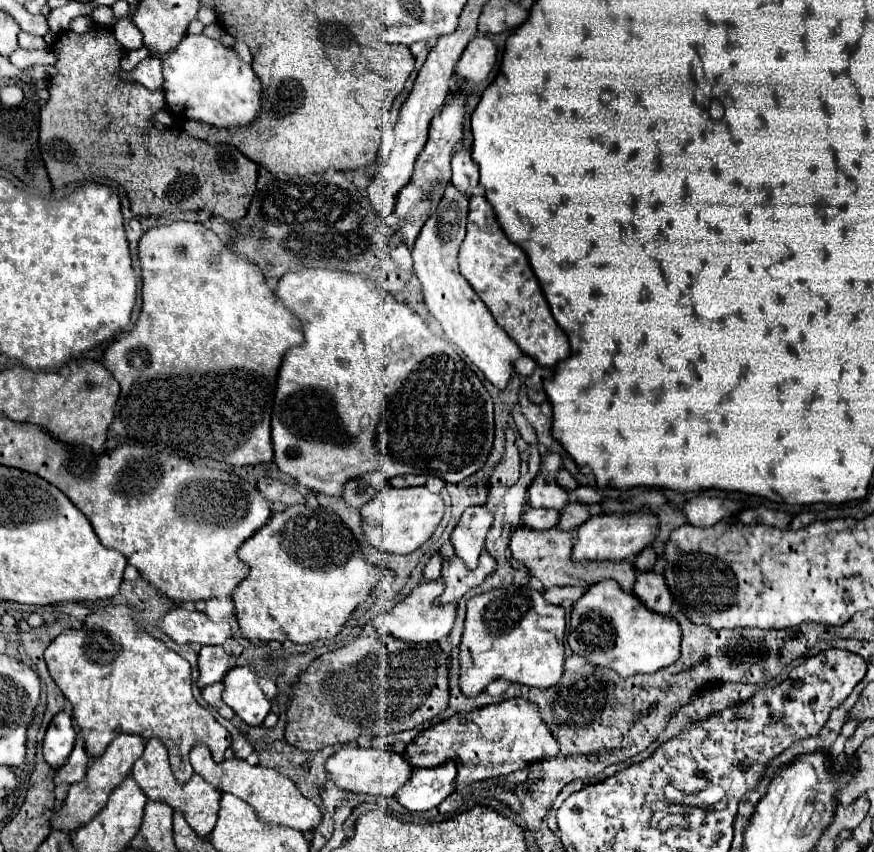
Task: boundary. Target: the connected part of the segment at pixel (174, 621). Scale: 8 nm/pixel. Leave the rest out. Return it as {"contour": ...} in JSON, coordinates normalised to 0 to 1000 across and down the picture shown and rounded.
{"contour":[[[213,714],[195,716],[183,730],[183,737],[204,756],[256,756],[265,746],[259,728],[243,730],[233,718]]]}

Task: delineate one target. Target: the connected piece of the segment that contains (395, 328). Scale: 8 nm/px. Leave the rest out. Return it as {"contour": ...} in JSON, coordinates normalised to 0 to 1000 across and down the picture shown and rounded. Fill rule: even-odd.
{"contour":[[[346,315],[341,319],[330,319],[320,326],[316,347],[343,373],[348,383],[348,404],[332,408],[325,415],[320,439],[318,439],[318,453],[316,453],[316,467],[314,467],[314,481],[311,481],[311,521],[314,521],[314,542],[323,554],[334,559],[341,568],[368,577],[375,582],[389,582],[394,577],[394,570],[403,561],[416,559],[416,554],[426,554],[437,549],[444,563],[458,556],[487,556],[487,559],[501,559],[510,566],[529,566],[531,561],[545,556],[554,542],[558,540],[558,531],[565,521],[565,486],[563,486],[563,467],[549,444],[540,437],[540,432],[533,427],[533,423],[524,415],[524,411],[510,401],[508,397],[501,397],[492,390],[487,378],[478,366],[474,366],[467,357],[455,354],[449,345],[439,343],[430,336],[426,326],[419,326],[414,322],[403,319],[389,319],[389,317],[373,317],[373,315]],[[371,484],[373,484],[373,538],[366,535],[366,526],[371,521]]]}

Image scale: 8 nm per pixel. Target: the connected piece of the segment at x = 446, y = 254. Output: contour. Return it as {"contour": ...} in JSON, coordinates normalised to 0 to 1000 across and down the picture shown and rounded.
{"contour":[[[513,216],[503,242],[487,258],[476,279],[471,293],[474,319],[483,331],[487,359],[492,369],[506,380],[513,399],[517,399],[538,420],[538,425],[549,432],[549,437],[565,451],[565,455],[577,458],[590,439],[588,425],[597,420],[597,413],[565,378],[563,369],[556,364],[556,357],[547,350],[547,345],[542,345],[538,333],[524,319],[524,291],[533,275],[533,249],[535,232]]]}

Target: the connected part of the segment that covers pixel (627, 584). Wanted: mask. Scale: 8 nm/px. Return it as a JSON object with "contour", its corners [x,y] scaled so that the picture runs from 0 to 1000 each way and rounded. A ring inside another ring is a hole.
{"contour":[[[597,617],[586,620],[584,646],[590,657],[595,657],[609,676],[613,676],[622,690],[629,688],[677,688],[686,681],[703,678],[714,692],[723,692],[728,683],[728,669],[721,660],[654,660],[654,624],[641,622],[634,617],[632,622],[604,622]]]}

